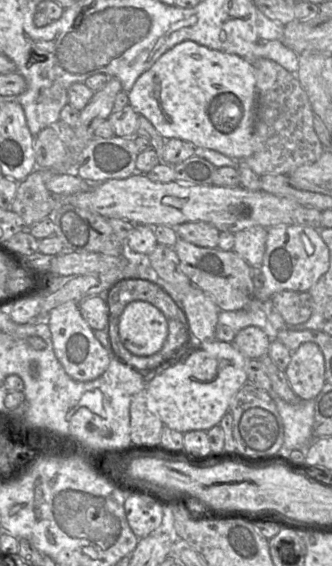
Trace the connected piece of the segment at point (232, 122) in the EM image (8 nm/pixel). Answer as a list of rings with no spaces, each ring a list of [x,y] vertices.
[[[186,40],[166,51],[138,77],[128,92],[128,99],[135,112],[145,117],[166,140],[185,140],[195,147],[212,149],[235,160],[253,153],[256,78],[251,60]]]

